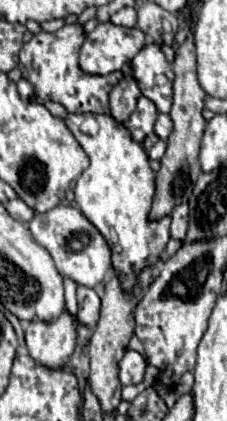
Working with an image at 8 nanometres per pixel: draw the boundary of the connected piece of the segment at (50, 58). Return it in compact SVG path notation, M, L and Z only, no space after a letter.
M79 24L63 26L61 30L47 34L39 32L25 44L25 54L21 54L23 78L29 80L37 88L37 96L41 100L53 100L65 106L67 112L73 114L99 114L109 110L109 88L119 82L119 72L109 76L91 76L85 74L77 64L79 44L83 42L83 28Z

